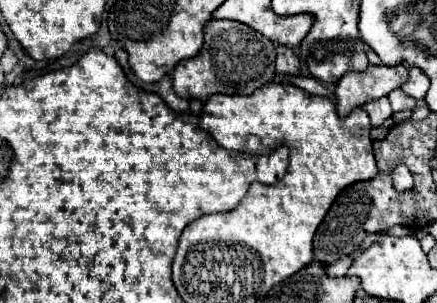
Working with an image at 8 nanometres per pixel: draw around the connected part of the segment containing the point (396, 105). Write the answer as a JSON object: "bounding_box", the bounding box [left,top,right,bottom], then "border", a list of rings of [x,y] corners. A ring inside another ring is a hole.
{"bounding_box":[389,89,417,113],"border":[[[397,89],[395,93],[391,93],[391,95],[389,95],[389,101],[391,101],[391,107],[393,107],[395,113],[399,113],[399,111],[407,111],[407,109],[413,111],[415,105],[417,105],[417,101],[415,101],[413,97],[405,95],[401,89]]]}

